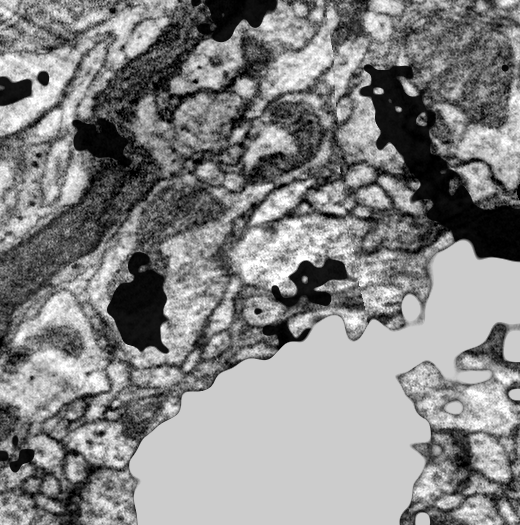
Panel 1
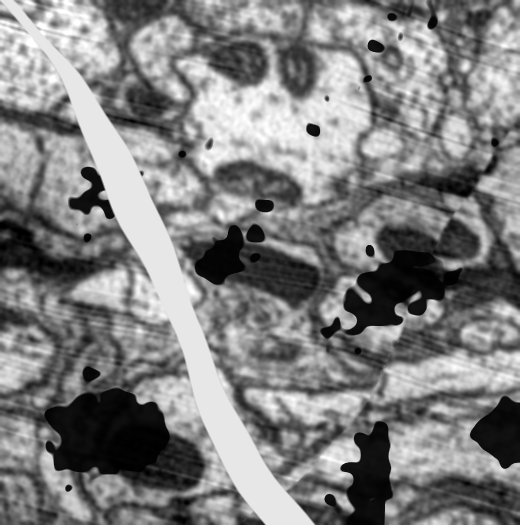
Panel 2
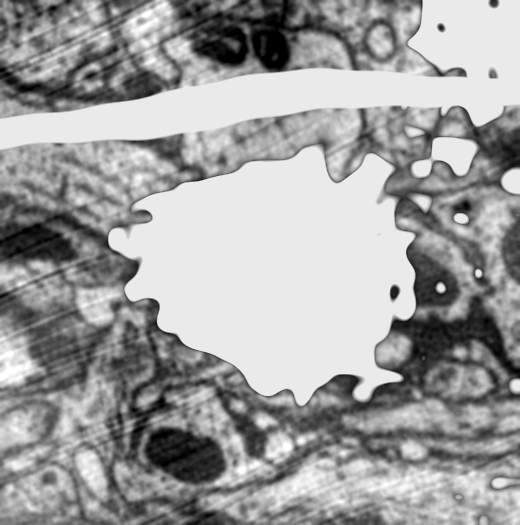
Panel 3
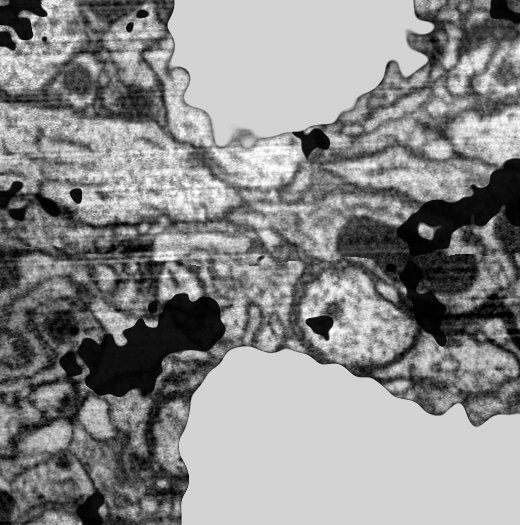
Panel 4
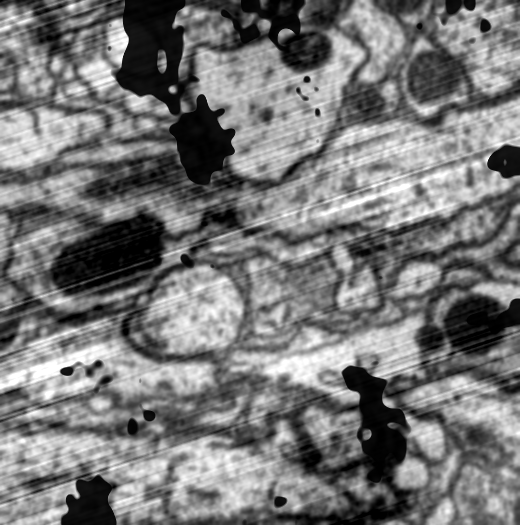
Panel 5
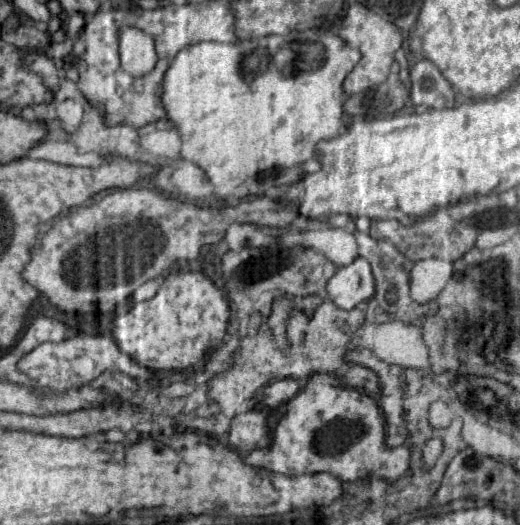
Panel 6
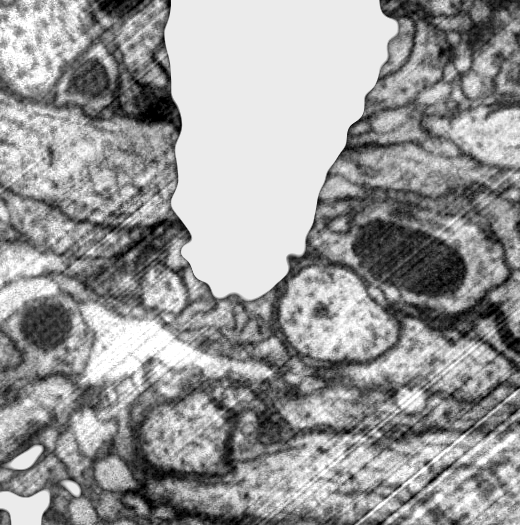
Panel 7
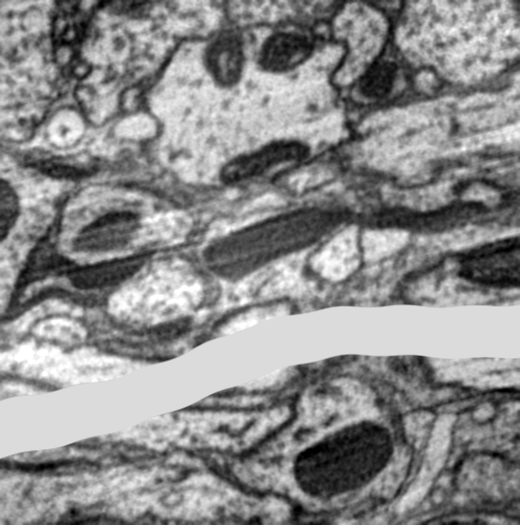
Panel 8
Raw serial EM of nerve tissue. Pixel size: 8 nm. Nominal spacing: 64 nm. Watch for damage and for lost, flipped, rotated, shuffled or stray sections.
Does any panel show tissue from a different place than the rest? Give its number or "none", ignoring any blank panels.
1

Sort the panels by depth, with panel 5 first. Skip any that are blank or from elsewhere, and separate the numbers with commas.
5, 7, 4, 6, 3, 2, 8

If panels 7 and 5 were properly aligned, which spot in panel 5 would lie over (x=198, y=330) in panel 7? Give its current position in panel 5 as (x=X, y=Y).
(x=321, y=330)

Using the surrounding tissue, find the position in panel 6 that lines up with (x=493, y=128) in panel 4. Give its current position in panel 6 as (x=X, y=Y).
(x=12, y=128)

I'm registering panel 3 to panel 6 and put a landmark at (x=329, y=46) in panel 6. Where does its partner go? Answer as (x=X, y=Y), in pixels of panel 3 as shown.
(x=188, y=32)

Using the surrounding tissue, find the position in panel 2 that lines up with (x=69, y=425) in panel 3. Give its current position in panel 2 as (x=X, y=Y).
(x=35, y=433)

